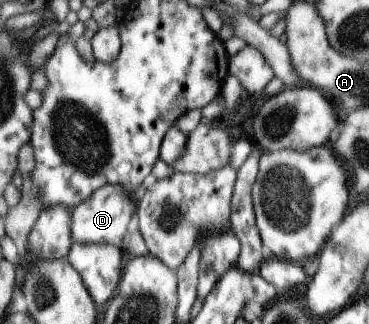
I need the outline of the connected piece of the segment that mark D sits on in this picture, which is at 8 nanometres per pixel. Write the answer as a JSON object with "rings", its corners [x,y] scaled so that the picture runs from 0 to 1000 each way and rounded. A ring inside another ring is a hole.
{"rings":[[[282,571],[230,605],[192,648],[187,691],[192,738],[209,750],[293,750],[328,765],[331,735],[347,716],[347,691],[363,660],[366,620],[360,620],[325,571]]]}

